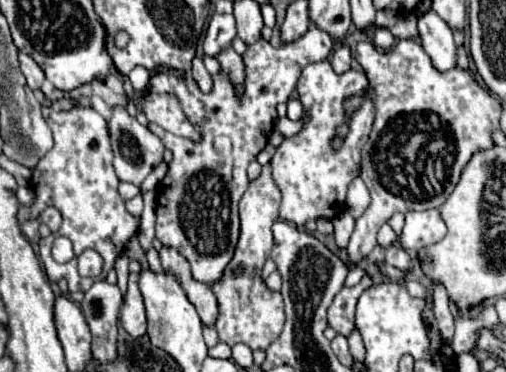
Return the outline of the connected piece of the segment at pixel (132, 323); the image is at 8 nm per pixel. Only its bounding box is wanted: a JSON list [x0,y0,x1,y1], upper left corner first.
[119,273,147,337]

